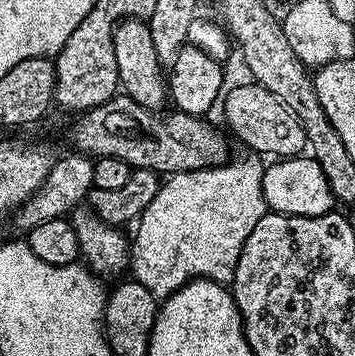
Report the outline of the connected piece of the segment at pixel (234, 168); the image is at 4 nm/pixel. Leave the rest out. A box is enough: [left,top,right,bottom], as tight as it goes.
[130,155,268,301]

